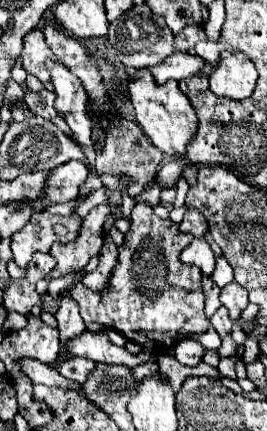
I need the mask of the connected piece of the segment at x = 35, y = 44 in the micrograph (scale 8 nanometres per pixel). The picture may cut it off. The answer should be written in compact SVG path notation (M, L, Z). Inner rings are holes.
M40 28L28 32L24 36L24 52L22 52L22 66L26 74L34 74L40 82L50 82L50 72L46 68L48 60L60 62L58 56L46 44L44 32Z

